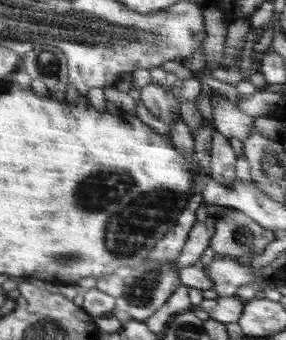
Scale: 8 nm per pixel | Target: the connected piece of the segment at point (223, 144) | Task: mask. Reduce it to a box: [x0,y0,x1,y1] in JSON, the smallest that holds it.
[211,132,237,186]

